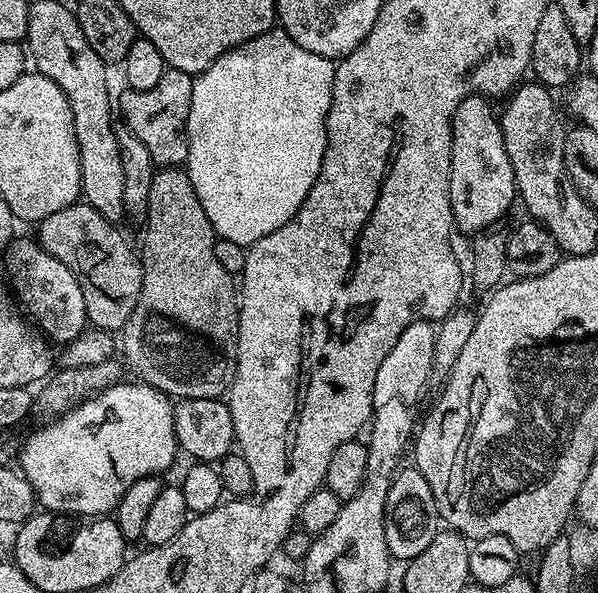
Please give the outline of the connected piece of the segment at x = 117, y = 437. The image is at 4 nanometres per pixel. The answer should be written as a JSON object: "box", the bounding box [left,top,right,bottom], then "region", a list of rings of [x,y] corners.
{"box":[19,384,179,519],"region":[[[132,384],[111,385],[69,412],[45,423],[49,425],[43,426],[38,433],[24,438],[20,446],[19,469],[34,489],[40,504],[48,512],[54,515],[78,513],[81,519],[112,514],[131,483],[144,477],[164,474],[164,469],[171,468],[173,460],[179,457],[170,398],[158,393],[150,385]]]}

